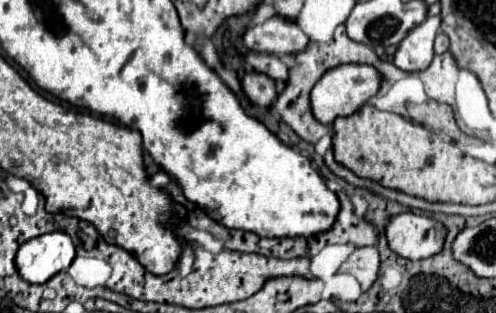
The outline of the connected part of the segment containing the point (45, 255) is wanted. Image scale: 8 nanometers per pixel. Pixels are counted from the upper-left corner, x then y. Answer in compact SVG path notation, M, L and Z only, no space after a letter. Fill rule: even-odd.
M49 232L27 240L17 256L15 264L21 274L31 284L45 284L57 272L71 266L75 258L75 246L65 232Z

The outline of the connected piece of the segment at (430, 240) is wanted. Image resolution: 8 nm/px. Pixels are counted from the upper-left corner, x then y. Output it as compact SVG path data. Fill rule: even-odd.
M403 212L391 218L387 226L389 248L407 260L423 260L443 250L447 228L423 214Z

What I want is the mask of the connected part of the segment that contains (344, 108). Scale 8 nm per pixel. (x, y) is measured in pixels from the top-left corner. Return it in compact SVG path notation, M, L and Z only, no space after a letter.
M345 64L327 70L311 90L311 112L321 124L333 124L337 116L349 116L379 90L379 74L373 66Z

